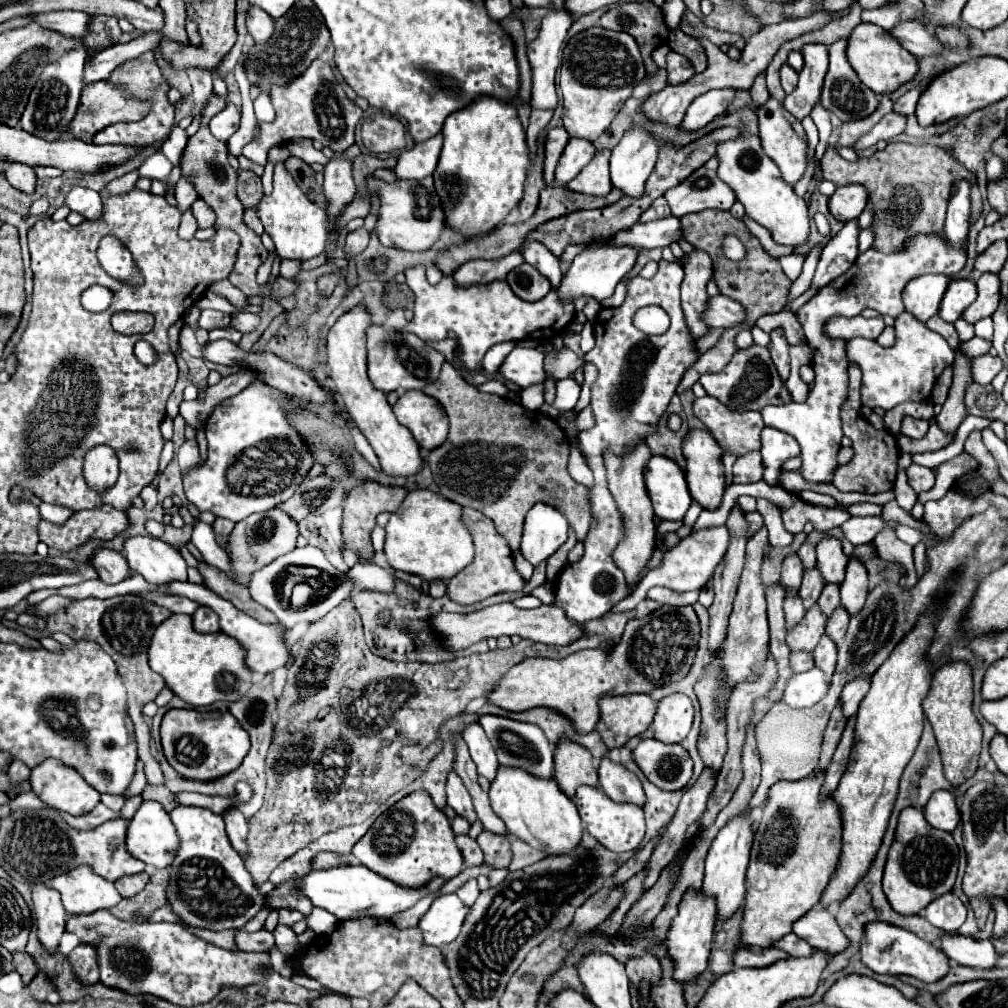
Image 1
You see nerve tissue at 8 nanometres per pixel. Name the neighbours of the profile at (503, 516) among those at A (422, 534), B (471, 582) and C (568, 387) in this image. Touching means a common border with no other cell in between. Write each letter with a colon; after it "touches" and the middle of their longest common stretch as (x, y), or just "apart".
A: touches (449, 499)
B: touches (494, 523)
C: touches (547, 415)

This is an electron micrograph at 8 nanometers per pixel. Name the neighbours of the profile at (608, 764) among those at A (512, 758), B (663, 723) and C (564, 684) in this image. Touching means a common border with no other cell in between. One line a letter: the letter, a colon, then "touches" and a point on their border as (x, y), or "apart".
A: apart
B: apart
C: apart

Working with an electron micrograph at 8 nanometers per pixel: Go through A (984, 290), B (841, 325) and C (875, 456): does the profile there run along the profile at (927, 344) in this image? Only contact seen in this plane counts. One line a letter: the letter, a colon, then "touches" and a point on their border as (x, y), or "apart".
A: apart
B: touches (861, 337)
C: touches (861, 379)

